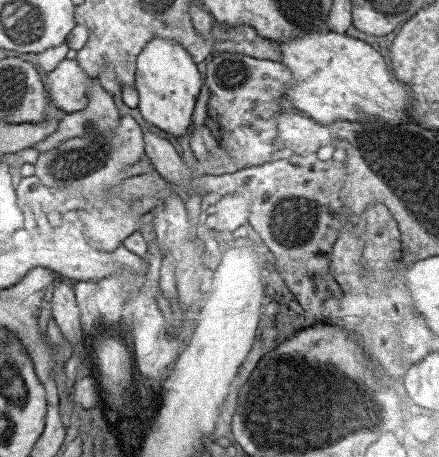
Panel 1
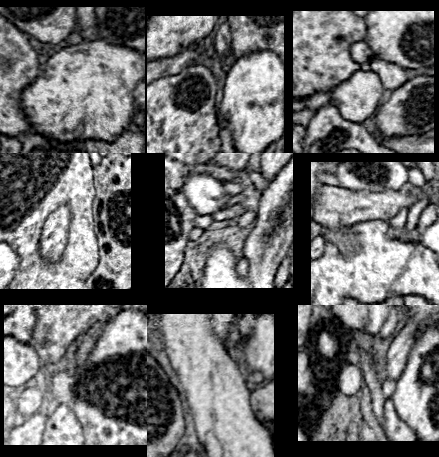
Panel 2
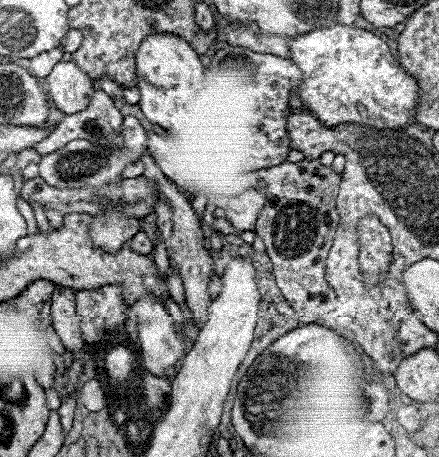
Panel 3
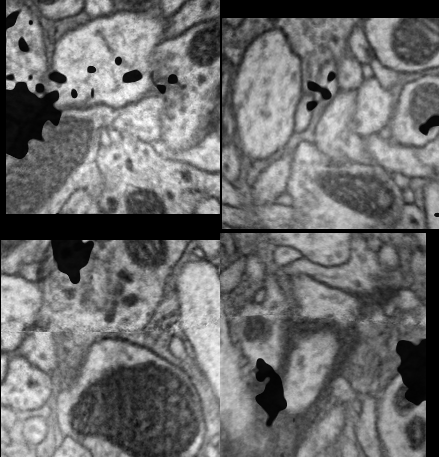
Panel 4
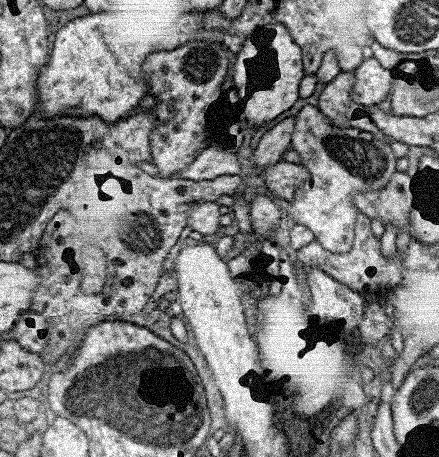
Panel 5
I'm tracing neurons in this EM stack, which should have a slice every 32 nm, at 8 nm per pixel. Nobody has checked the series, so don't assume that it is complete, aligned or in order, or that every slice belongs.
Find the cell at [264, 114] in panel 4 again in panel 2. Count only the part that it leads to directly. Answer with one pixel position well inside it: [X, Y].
[252, 99]

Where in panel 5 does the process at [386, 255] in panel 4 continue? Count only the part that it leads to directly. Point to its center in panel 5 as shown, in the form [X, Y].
[388, 244]

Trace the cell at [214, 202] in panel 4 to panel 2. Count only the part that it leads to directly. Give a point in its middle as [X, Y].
[206, 196]

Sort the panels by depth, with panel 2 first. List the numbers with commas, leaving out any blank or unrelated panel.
2, 3, 1, 5, 4

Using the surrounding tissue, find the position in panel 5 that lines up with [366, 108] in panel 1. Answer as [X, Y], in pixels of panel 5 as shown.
[72, 99]

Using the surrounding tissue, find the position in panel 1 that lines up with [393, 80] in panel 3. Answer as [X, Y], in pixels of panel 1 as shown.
[388, 85]

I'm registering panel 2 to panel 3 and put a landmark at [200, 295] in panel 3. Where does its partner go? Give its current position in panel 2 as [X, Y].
[261, 271]

